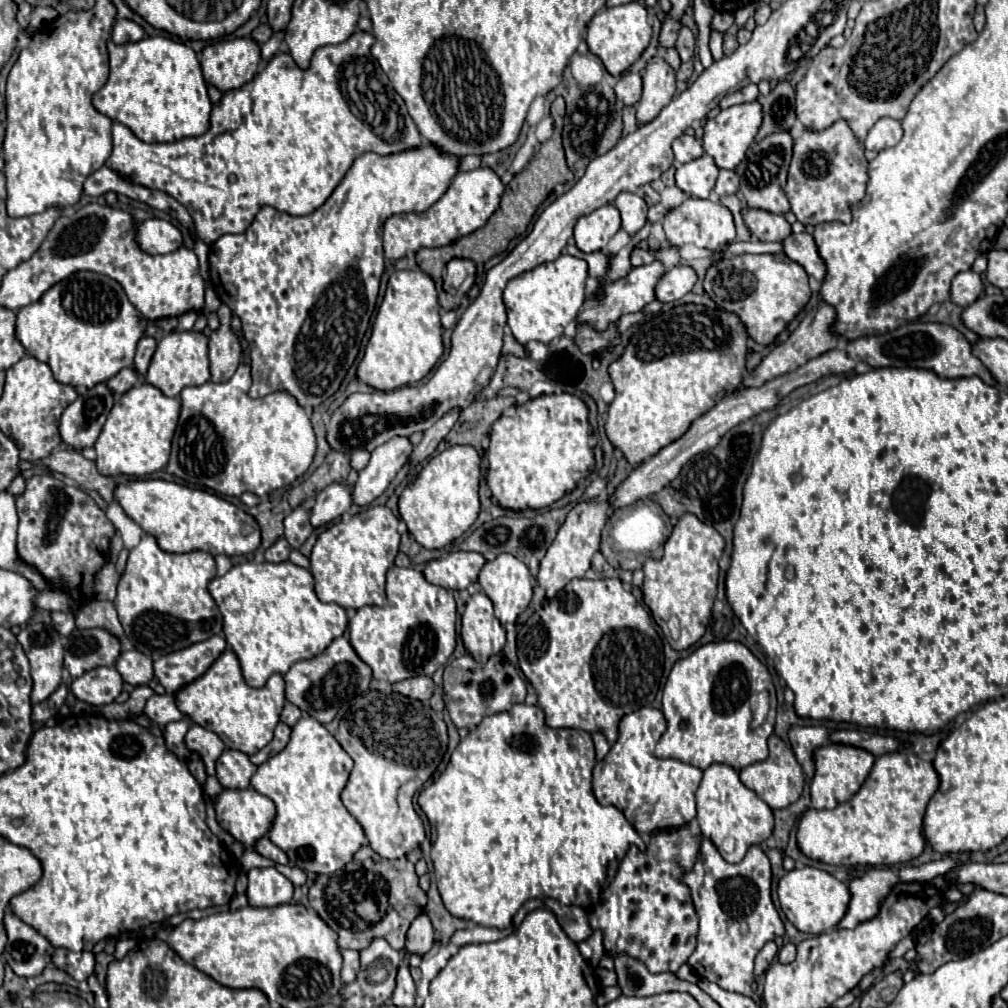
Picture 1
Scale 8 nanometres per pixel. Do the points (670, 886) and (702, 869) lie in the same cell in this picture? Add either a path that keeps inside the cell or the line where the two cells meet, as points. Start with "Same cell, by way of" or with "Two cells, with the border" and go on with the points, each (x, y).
Two cells, with the border (688, 963), (689, 956), (691, 956), (696, 948), (699, 919), (690, 890), (680, 881), (680, 877), (683, 872), (690, 870), (698, 860), (699, 836)

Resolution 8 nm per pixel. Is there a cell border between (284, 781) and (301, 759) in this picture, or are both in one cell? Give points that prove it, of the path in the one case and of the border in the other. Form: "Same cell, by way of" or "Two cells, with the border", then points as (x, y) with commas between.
Same cell, by way of (294, 770)

